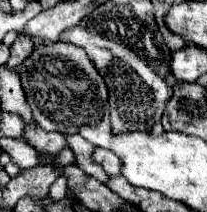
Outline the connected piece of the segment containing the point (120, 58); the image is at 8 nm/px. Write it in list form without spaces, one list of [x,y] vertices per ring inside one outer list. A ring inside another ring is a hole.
[[[77,25],[61,33],[61,41],[73,41],[75,45],[83,47],[91,61],[95,61],[95,67],[107,81],[109,93],[111,93],[111,123],[115,131],[135,131],[135,129],[151,129],[163,115],[167,101],[173,95],[171,85],[157,75],[143,59],[139,59],[129,47],[103,39],[99,33],[91,33],[89,29]]]

